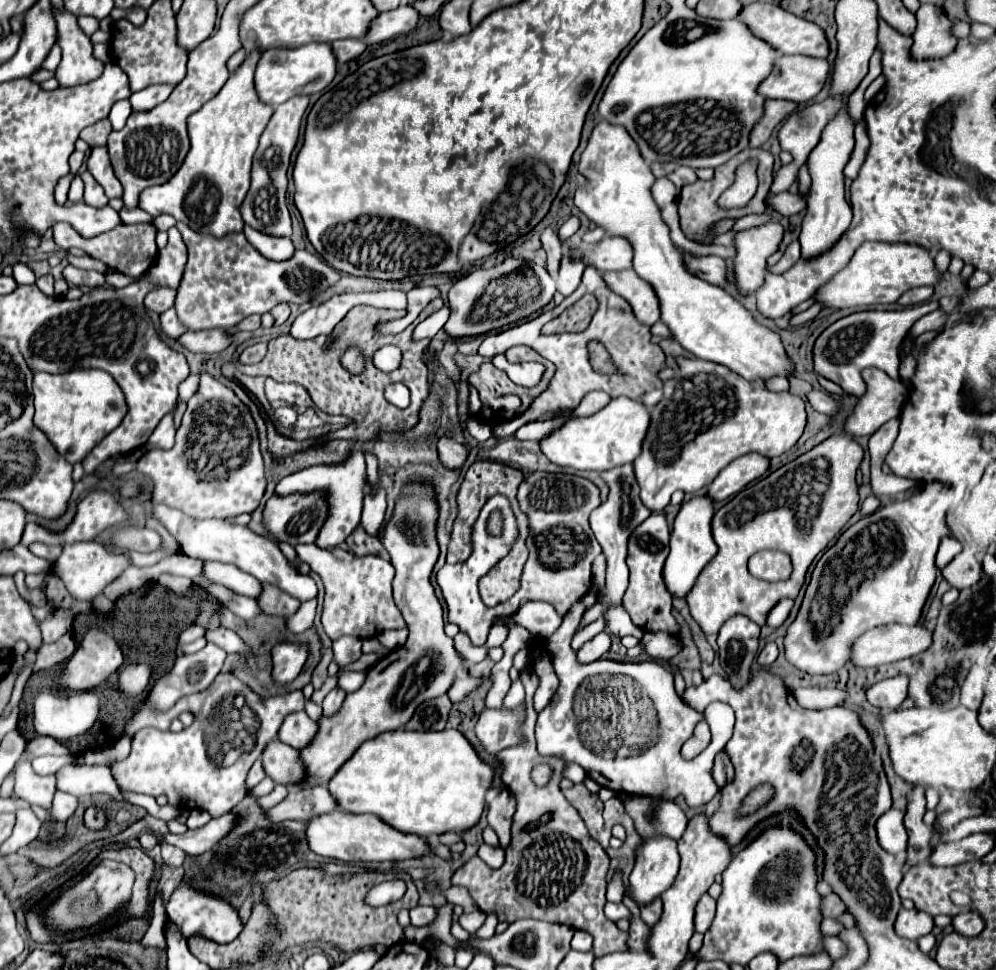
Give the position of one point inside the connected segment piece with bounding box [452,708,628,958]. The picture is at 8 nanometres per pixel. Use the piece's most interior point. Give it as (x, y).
(556, 872)

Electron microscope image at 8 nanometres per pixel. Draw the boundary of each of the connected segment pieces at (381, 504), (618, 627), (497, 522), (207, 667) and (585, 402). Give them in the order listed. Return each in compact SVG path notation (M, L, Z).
M380 488L378 494L372 498L370 490L366 490L364 498L364 510L362 510L362 525L365 531L372 537L378 536L386 522L386 494Z
M622 606L610 608L604 616L606 616L606 632L612 632L616 636L636 636L638 640L642 638L644 632L632 624L630 616L624 612Z
M495 510L491 513L488 520L488 530L492 535L499 536L502 531L503 520L501 513Z
M208 642L202 650L178 658L176 664L174 664L174 668L172 668L166 676L162 676L162 678L154 684L154 688L150 690L148 702L150 702L152 710L164 712L164 710L168 710L170 706L174 706L174 702L176 702L180 696L186 696L186 694L194 694L194 692L206 690L206 688L214 682L214 678L220 674L222 664L224 664L224 658L226 658L226 652L220 650L220 646L210 644L210 642Z
M590 392L590 394L584 396L582 402L574 408L572 416L578 416L578 418L582 418L582 416L592 416L592 414L596 414L598 410L602 410L608 402L610 402L610 396L608 396L608 394L604 394L604 392Z

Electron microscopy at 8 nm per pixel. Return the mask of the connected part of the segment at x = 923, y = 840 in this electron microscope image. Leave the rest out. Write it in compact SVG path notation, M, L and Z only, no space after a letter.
M916 786L910 794L910 802L906 808L906 818L904 826L908 830L908 848L906 848L906 864L916 866L920 862L926 862L932 854L930 840L932 840L932 826L924 822L926 814L926 798L924 798L924 788Z

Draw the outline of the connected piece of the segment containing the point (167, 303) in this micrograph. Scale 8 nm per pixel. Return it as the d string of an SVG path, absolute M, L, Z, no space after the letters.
M158 288L158 290L152 290L146 298L144 298L144 306L148 308L148 310L154 310L154 312L158 312L158 314L162 314L164 310L168 310L168 308L172 308L172 304L174 304L174 294L176 294L176 290L172 290L172 288Z

